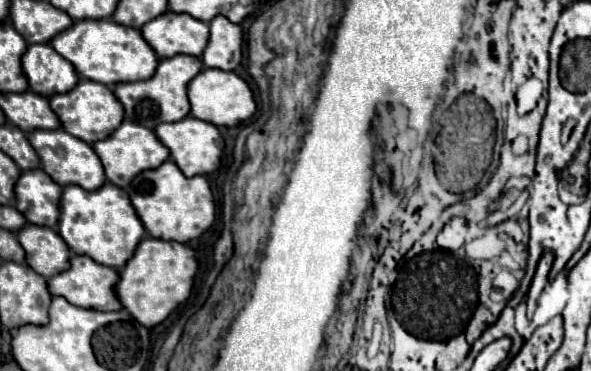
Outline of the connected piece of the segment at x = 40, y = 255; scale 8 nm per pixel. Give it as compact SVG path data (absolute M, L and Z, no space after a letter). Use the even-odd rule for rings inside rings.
M28 223L16 233L16 237L26 251L26 263L38 275L48 279L56 275L56 271L64 271L64 267L68 267L70 249L54 229Z

